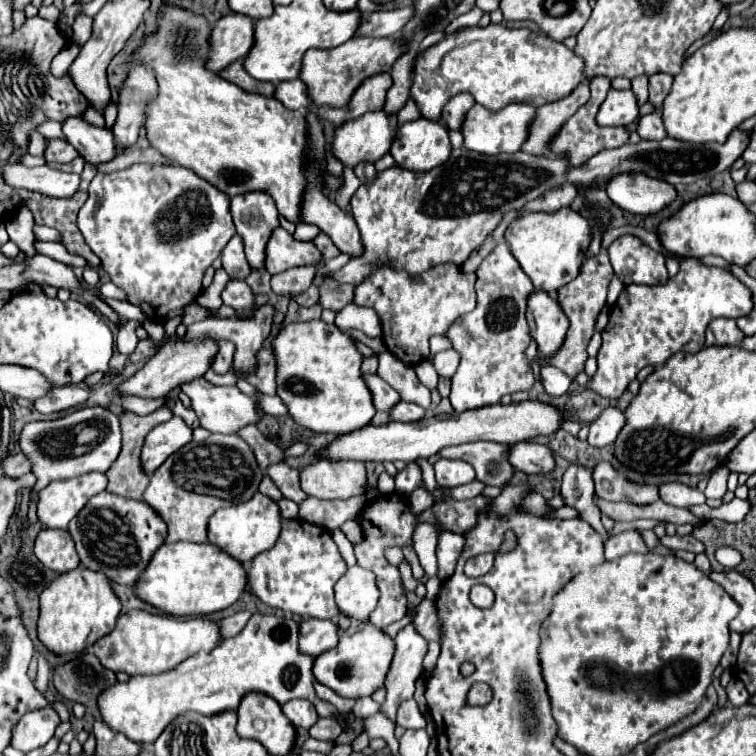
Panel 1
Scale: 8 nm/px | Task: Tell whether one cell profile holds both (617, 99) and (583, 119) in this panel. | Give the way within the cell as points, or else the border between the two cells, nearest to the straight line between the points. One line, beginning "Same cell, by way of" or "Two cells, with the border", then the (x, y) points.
Two cells, with the border (611, 88), (600, 106), (596, 122), (600, 126), (628, 127)

